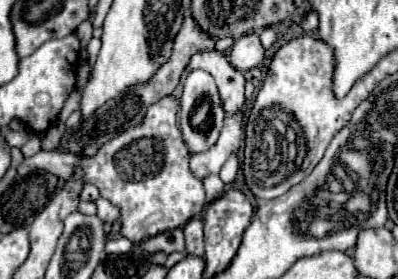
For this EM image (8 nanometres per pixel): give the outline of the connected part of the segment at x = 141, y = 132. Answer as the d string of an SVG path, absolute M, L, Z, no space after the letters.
M162 97L156 101L142 125L126 129L100 147L94 157L58 155L58 151L38 151L18 165L18 175L26 177L32 171L50 171L62 179L72 179L74 169L80 167L84 183L98 187L100 195L120 207L122 235L140 243L158 233L182 227L192 217L200 215L206 203L202 181L196 179L188 167L190 153L182 141L178 125L174 125L174 99Z

